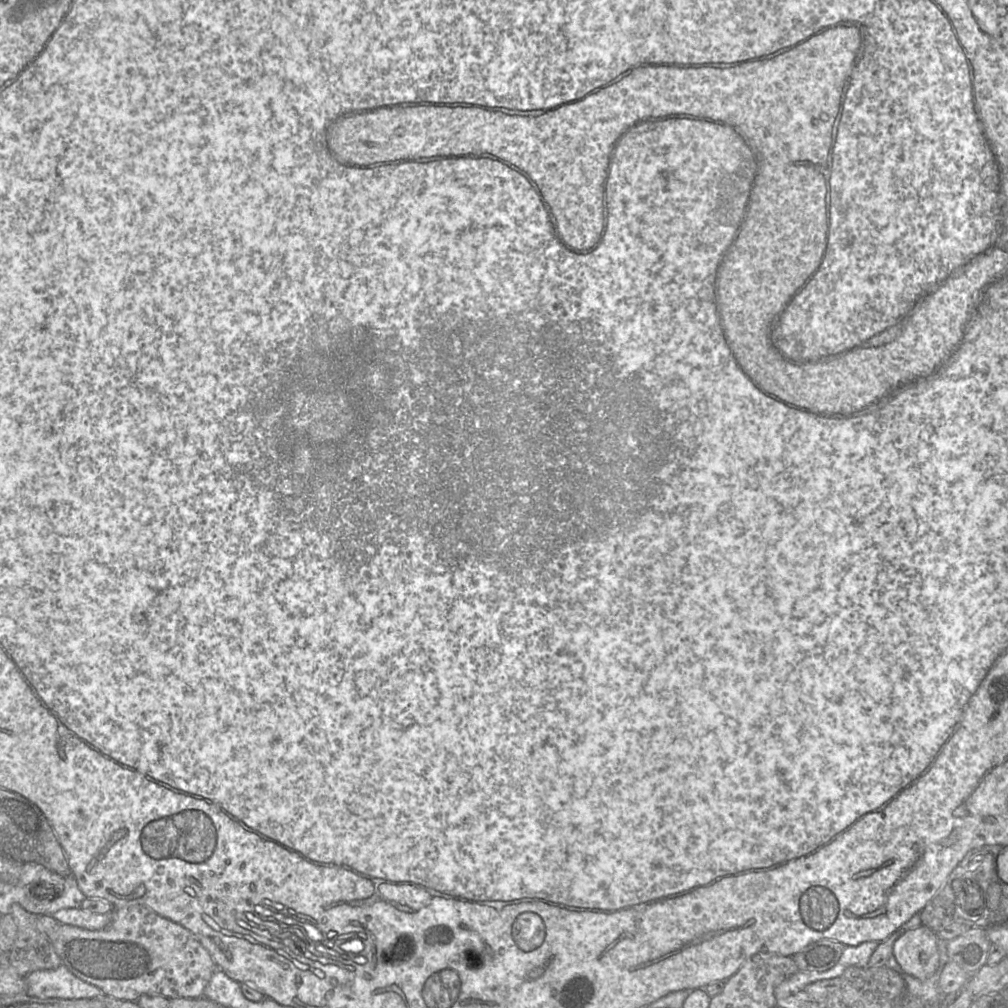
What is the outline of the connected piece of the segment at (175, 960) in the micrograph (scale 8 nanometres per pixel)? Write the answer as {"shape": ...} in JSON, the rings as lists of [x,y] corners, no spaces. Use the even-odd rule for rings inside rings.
{"shape":[[[140,905],[115,907],[109,924],[100,930],[61,924],[50,940],[62,965],[72,974],[118,1000],[137,1001],[144,994],[199,998],[216,970],[211,955],[195,935]]]}

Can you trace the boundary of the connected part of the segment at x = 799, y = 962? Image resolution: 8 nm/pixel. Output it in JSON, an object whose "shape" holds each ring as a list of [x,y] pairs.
{"shape":[[[821,939],[802,948],[792,959],[798,971],[826,971],[838,962],[843,949],[838,941]]]}

